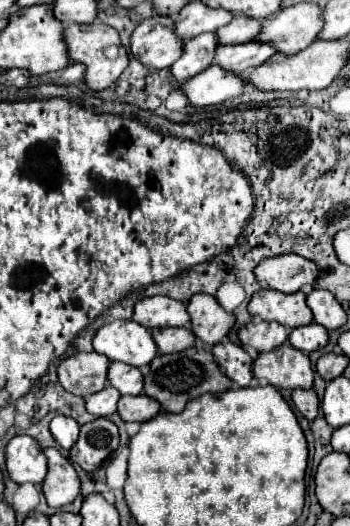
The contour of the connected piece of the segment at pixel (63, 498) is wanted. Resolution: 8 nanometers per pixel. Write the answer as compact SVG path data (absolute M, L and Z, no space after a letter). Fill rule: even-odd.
M45 448L45 456L49 460L49 472L43 482L47 504L51 508L67 506L79 496L79 476L73 464L57 448Z

